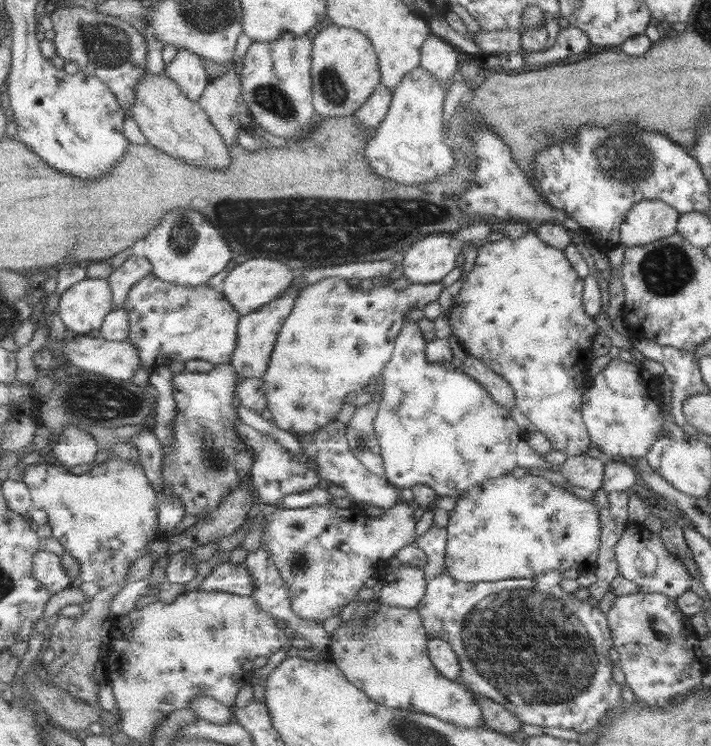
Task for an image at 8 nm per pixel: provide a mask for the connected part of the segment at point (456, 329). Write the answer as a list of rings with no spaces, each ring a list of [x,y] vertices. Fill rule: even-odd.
[[[531,226],[520,239],[511,239],[506,236],[502,240],[482,243],[476,266],[465,279],[458,297],[454,300],[449,316],[453,335],[460,340],[466,352],[490,365],[490,368],[493,368],[498,374],[505,376],[505,379],[514,385],[518,395],[518,407],[521,409],[522,414],[528,417],[538,431],[549,440],[552,449],[568,455],[568,458],[583,455],[592,446],[585,424],[582,424],[583,418],[580,418],[580,400],[582,400],[582,392],[584,392],[584,378],[588,378],[589,364],[594,360],[594,356],[592,356],[592,342],[596,335],[597,325],[594,322],[595,318],[590,317],[586,313],[582,296],[583,278],[577,275],[577,271],[570,264],[565,252],[546,244],[537,235],[535,226]]]

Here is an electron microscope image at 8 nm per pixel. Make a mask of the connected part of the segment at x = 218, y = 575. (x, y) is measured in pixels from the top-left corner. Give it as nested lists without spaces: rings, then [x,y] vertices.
[[[231,562],[215,567],[200,588],[206,592],[230,592],[240,596],[254,596],[256,591],[254,576],[250,574],[248,564],[234,565]]]

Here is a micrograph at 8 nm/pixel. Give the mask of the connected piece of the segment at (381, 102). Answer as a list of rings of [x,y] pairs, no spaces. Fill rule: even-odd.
[[[382,84],[368,99],[368,102],[355,114],[362,128],[366,130],[378,130],[392,108],[395,92],[390,91]]]

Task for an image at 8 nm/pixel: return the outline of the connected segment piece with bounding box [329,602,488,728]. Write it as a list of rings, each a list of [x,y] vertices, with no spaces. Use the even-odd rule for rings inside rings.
[[[380,604],[378,614],[370,618],[370,622],[354,620],[344,623],[333,632],[334,644],[330,652],[330,660],[334,661],[346,676],[353,681],[358,688],[369,694],[374,701],[380,704],[390,705],[392,708],[407,711],[430,713],[450,721],[458,726],[466,728],[486,727],[486,716],[482,712],[482,706],[476,699],[476,692],[470,689],[461,680],[450,680],[444,676],[436,664],[434,664],[429,651],[429,632],[425,627],[425,620],[417,608],[400,608],[390,604]]]

